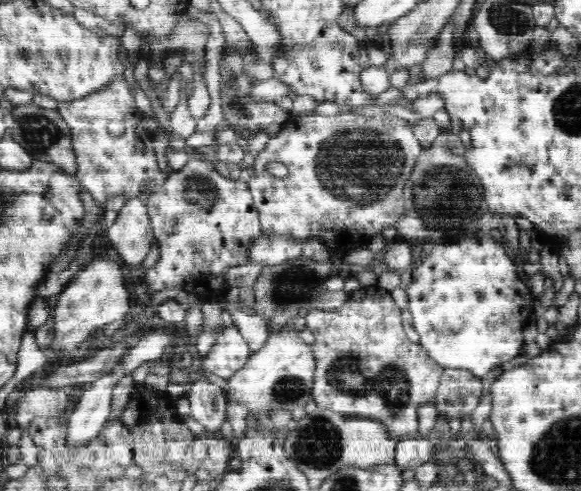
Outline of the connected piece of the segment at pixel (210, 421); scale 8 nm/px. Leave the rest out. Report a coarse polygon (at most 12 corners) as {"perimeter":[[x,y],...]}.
{"perimeter":[[207,378],[187,391],[188,410],[210,435],[227,421],[224,391]]}

